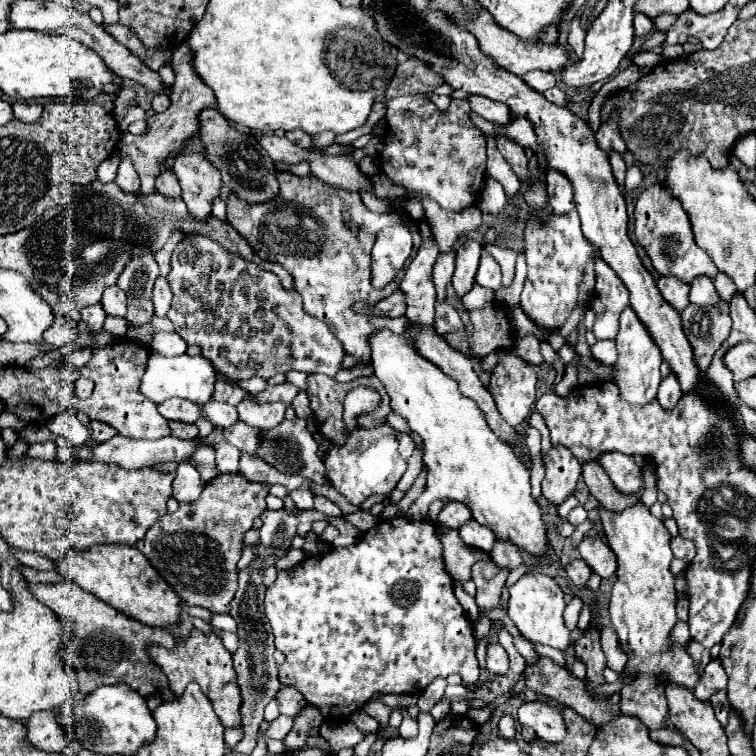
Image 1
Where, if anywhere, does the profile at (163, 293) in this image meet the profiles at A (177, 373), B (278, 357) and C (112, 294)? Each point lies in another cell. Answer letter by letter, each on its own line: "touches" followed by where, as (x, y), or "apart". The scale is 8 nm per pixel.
A: apart
B: touches (172, 296)
C: apart

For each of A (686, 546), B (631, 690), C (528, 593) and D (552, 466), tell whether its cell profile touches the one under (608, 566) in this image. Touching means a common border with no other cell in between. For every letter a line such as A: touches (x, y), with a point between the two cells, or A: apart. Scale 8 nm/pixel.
A: apart
B: touches (615, 555)
C: apart
D: apart

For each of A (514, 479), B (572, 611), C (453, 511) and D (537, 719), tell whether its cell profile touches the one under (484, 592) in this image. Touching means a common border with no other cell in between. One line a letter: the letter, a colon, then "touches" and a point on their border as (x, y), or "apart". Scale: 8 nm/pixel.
A: apart
B: apart
C: apart
D: apart

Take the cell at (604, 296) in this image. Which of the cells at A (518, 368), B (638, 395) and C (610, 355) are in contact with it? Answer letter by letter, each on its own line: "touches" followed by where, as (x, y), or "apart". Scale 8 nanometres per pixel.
A: apart
B: touches (619, 321)
C: touches (606, 339)

